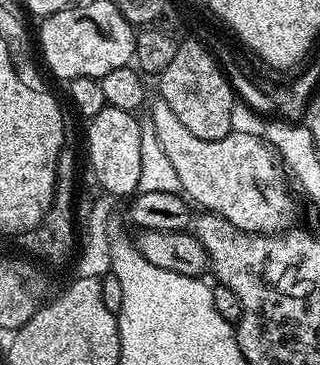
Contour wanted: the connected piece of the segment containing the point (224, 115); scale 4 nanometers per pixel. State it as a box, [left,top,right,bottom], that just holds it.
[158,42,238,140]

